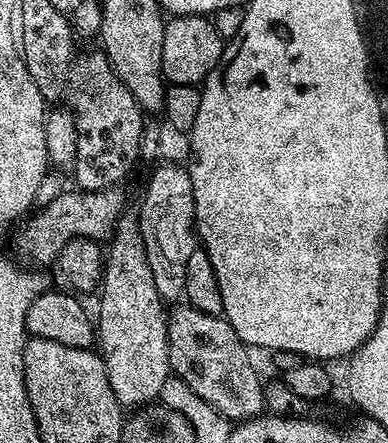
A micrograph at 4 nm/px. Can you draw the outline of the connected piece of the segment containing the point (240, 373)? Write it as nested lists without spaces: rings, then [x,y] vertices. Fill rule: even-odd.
[[[187,303],[177,304],[173,309],[176,310],[168,313],[168,346],[170,347],[172,373],[181,377],[197,395],[202,395],[202,399],[206,399],[206,403],[210,403],[210,407],[217,409],[223,417],[233,423],[261,416],[266,409],[265,382],[260,381],[255,367],[252,366],[252,357],[248,354],[251,353],[249,346],[244,344],[244,340],[237,335],[231,323],[223,316],[203,313]]]

